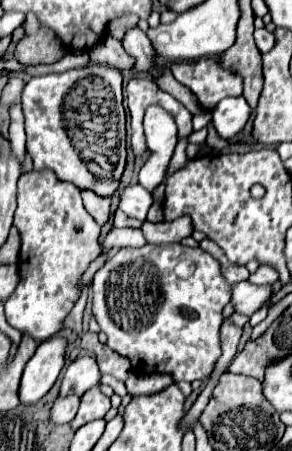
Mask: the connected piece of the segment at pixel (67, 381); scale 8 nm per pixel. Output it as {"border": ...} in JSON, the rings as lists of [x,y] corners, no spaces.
{"border":[[[77,357],[65,371],[59,397],[67,395],[83,395],[87,389],[97,387],[101,381],[101,373],[97,369],[97,361],[93,357]]]}

